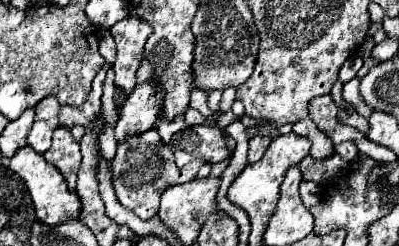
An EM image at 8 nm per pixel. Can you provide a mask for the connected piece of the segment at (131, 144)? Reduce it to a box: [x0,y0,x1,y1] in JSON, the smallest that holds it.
[113,128,205,220]

